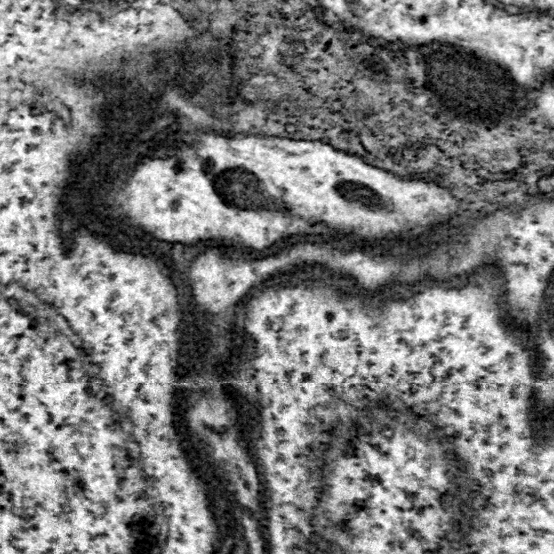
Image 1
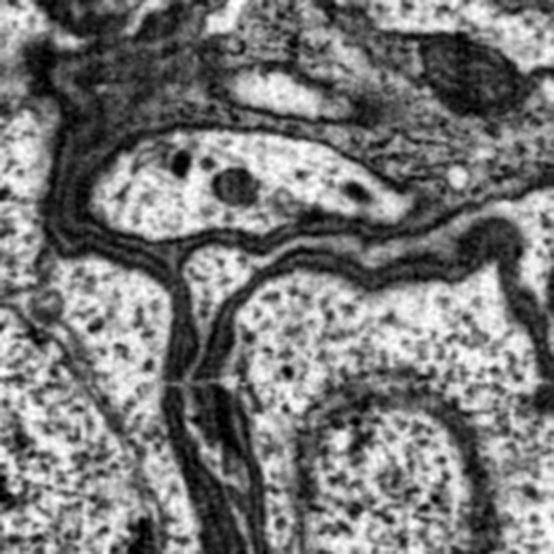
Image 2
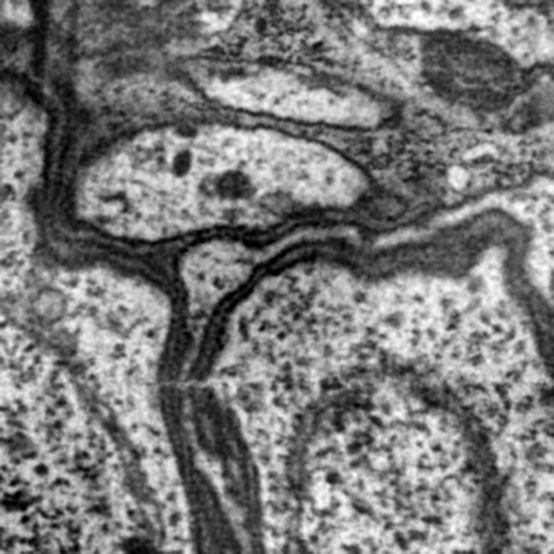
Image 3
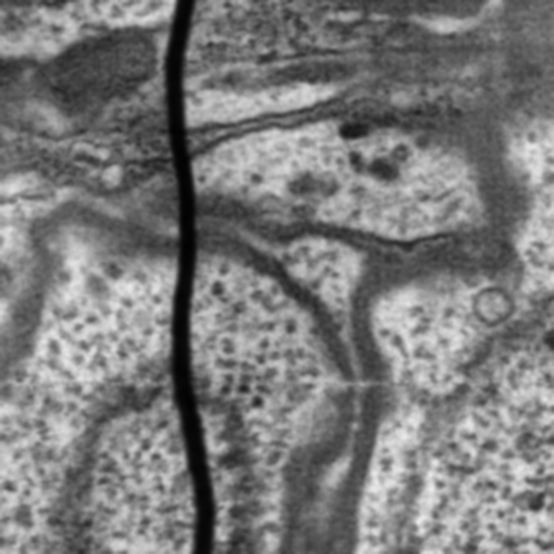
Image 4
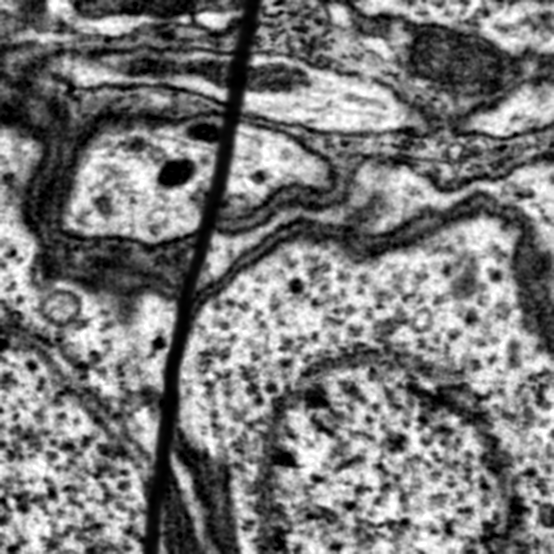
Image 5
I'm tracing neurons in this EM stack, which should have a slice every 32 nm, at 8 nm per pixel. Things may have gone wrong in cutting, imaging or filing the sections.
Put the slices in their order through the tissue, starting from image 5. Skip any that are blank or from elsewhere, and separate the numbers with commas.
5, 4, 3, 2, 1

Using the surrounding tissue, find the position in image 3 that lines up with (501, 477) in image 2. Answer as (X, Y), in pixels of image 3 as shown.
(501, 477)

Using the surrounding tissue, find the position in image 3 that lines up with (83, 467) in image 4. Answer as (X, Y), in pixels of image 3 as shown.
(495, 467)

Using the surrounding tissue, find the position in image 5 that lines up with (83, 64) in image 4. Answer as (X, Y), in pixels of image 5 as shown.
(477, 63)

